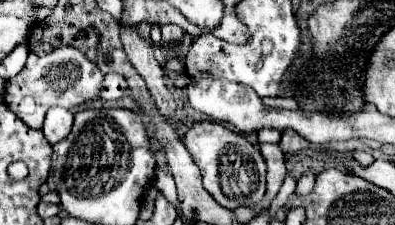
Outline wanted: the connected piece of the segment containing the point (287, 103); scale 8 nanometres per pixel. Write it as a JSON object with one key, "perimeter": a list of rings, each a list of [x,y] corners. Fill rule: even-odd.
{"perimeter":[[[265,97],[264,99],[262,99],[262,102],[264,103],[264,105],[272,108],[299,110],[297,101],[291,97],[278,97],[278,98]]]}

